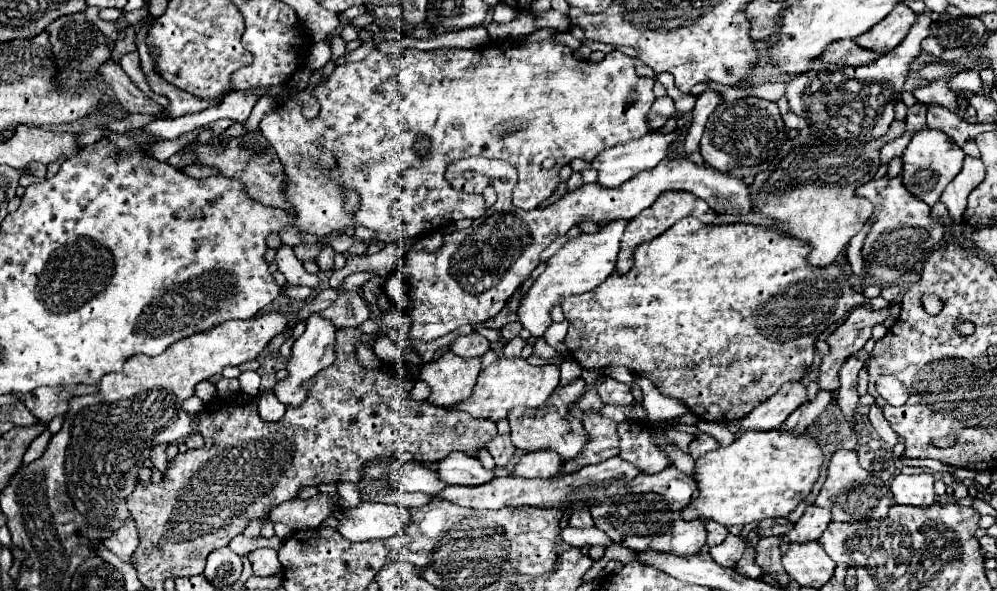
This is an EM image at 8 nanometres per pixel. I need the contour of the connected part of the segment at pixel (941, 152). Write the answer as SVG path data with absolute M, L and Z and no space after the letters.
M923 128L917 134L913 134L909 146L901 156L903 160L901 182L915 198L933 206L935 202L939 202L945 186L959 174L963 166L963 158L965 158L965 152L959 146L955 146L947 134L943 134L941 130Z

